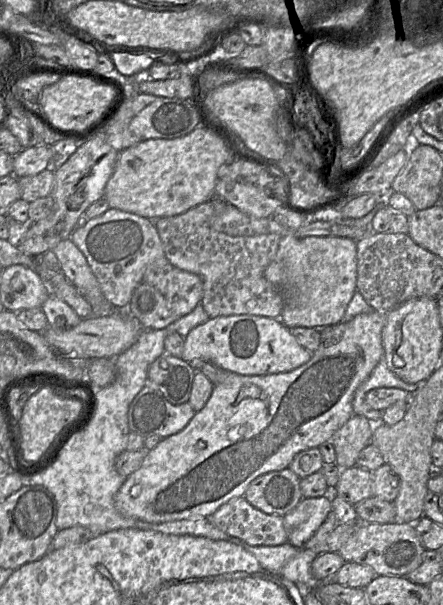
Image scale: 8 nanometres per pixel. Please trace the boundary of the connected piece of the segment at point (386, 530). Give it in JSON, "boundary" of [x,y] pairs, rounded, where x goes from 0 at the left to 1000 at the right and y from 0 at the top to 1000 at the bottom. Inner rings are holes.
{"boundary":[[[883,863],[813,866],[763,914],[781,929],[804,929],[842,939],[849,950],[919,952],[953,931],[959,906],[935,864]]]}

